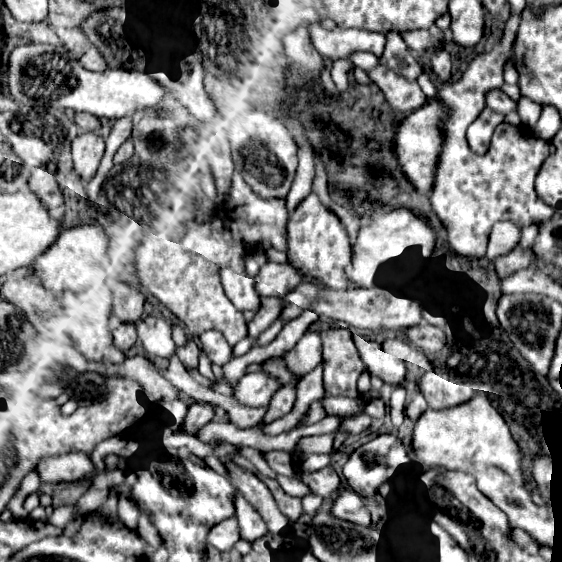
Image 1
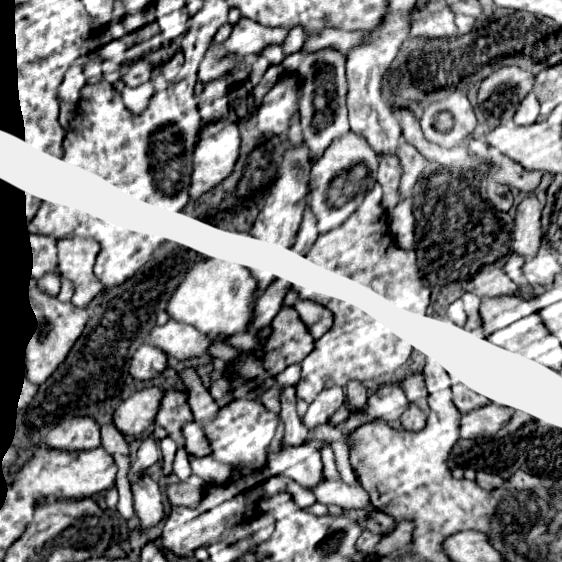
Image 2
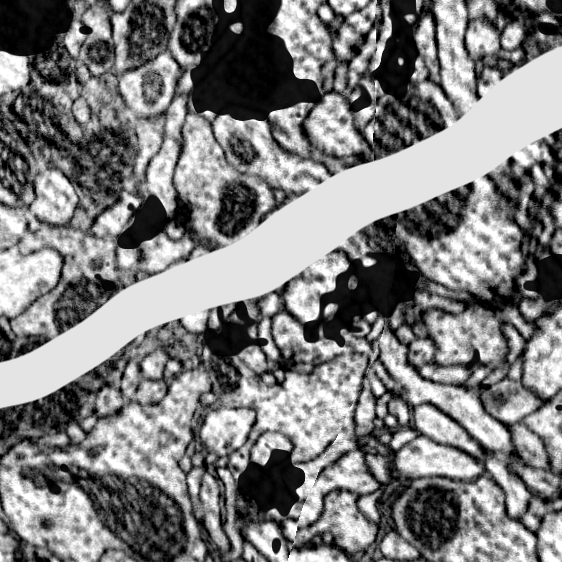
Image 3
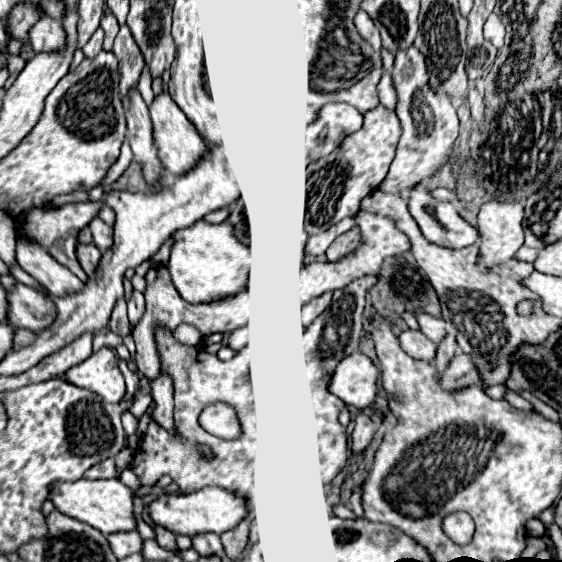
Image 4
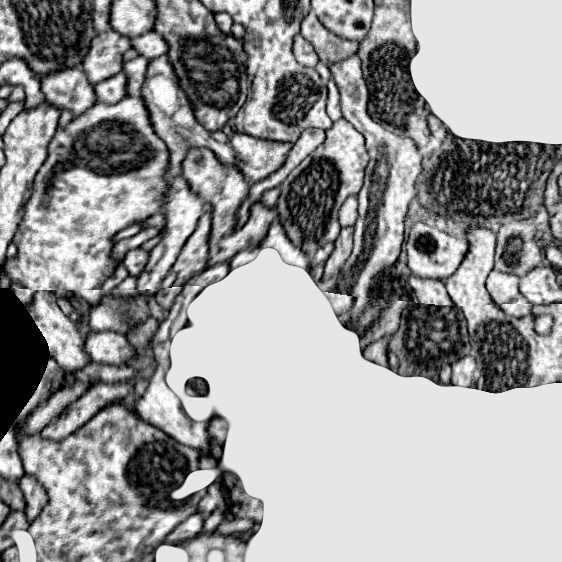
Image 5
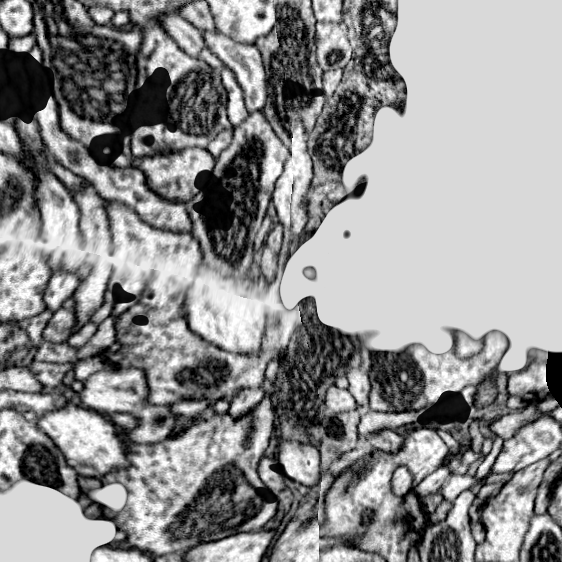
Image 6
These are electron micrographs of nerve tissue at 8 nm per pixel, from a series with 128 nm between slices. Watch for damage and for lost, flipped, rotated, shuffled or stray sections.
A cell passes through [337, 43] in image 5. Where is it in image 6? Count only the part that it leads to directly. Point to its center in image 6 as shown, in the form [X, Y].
[199, 14]

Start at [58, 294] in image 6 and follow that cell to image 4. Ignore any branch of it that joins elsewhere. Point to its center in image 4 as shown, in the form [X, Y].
[102, 233]

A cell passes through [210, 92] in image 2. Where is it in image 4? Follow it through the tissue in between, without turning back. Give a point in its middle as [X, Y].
[138, 115]

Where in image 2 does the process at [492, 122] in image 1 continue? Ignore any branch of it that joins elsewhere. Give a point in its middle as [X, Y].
[136, 100]

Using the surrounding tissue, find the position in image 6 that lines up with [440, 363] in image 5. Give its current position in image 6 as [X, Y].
[324, 357]

